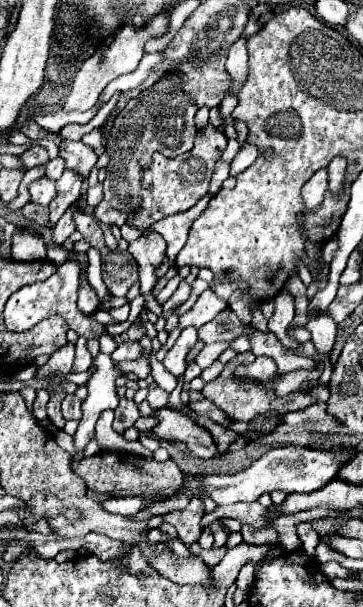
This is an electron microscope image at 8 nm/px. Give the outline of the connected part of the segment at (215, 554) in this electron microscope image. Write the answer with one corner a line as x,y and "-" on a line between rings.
198,543
191,547
192,552
199,557
202,557
204,563
211,569
217,565
228,551
226,545
219,548
212,548
210,550
201,549

